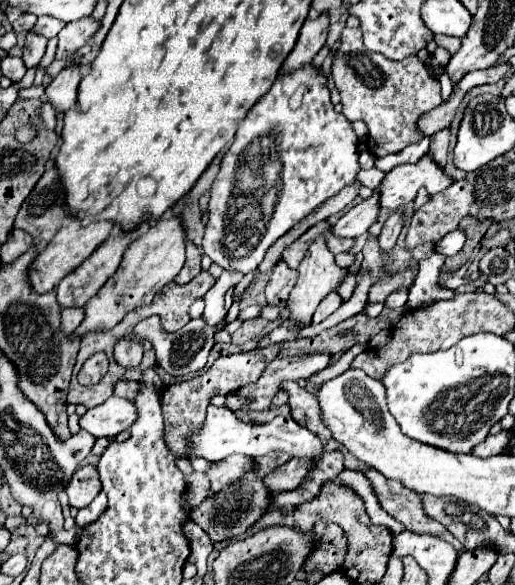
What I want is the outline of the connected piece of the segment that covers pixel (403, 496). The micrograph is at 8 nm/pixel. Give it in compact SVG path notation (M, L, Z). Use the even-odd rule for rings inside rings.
M364 469L364 473L368 473L368 479L372 481L372 487L380 497L380 505L384 505L384 511L388 511L396 521L404 523L408 531L434 537L442 537L446 533L444 525L424 513L418 493L406 489L400 485L400 481L388 481L376 469Z

